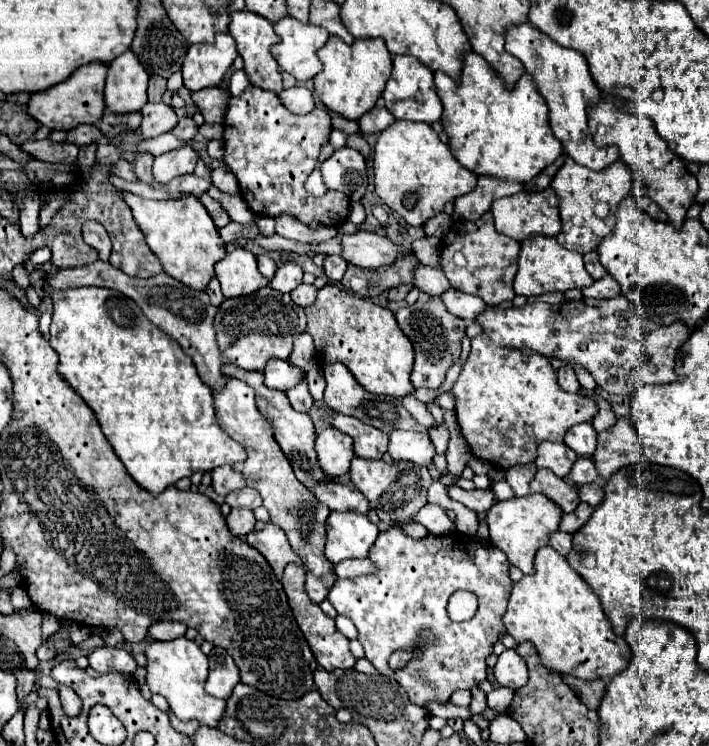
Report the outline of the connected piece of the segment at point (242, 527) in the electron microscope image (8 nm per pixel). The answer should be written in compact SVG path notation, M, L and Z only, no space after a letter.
M234 508L228 518L226 518L226 524L230 528L230 532L238 538L244 538L248 536L252 530L254 530L254 524L256 524L256 518L252 514L252 510L246 510L246 508Z

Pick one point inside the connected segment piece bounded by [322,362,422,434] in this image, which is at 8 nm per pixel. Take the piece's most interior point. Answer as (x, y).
(343, 394)

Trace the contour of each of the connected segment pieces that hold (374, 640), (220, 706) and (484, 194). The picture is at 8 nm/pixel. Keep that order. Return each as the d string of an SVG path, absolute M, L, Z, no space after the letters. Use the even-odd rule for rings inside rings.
M390 528L390 530L378 534L368 558L376 565L378 572L370 574L370 576L336 580L336 584L332 586L332 590L328 594L328 600L340 616L346 616L354 622L354 626L358 628L358 640L364 646L366 658L372 662L372 666L378 672L394 678L406 690L408 698L412 702L416 702L418 706L422 706L428 700L448 702L448 698L454 690L464 690L464 688L472 690L478 682L482 682L486 678L486 668L488 668L486 658L492 654L492 646L494 646L494 642L498 642L498 638L502 634L506 634L502 616L504 616L504 610L508 604L508 596L512 592L512 580L508 576L510 562L508 562L506 554L492 544L486 546L486 542L480 542L472 536L464 536L458 532L456 532L456 536L428 534L424 538L414 540L408 534L404 534L402 528ZM456 590L470 590L478 596L480 608L478 608L476 616L468 622L452 622L448 618L446 604L448 604L448 598ZM420 628L430 628L430 632L434 634L434 638L436 638L434 652L424 652L420 660L410 662L402 670L390 670L390 666L388 666L390 654L398 648L412 646L412 642L416 642L416 638L418 638Z
M176 638L176 640L168 640L168 642L152 642L146 650L144 650L148 664L146 664L146 684L150 688L152 694L160 694L168 700L172 712L180 718L180 720L198 720L204 726L216 728L216 724L220 722L226 702L220 698L210 696L204 690L204 682L208 676L208 656L200 650L200 646L194 640L188 638Z
M480 176L478 178L478 186L456 198L454 202L454 220L476 220L480 218L484 212L490 210L492 202L502 198L502 196L512 196L518 194L522 190L522 184L518 182L502 182L496 178L486 178Z

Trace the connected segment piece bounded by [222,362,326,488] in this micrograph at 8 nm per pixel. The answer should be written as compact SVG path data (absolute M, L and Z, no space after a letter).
M224 362L224 364L222 364L222 374L228 376L228 378L240 378L240 380L244 380L248 386L254 388L254 392L256 392L256 406L258 406L258 410L264 414L264 418L268 418L268 422L272 424L272 428L274 428L274 438L276 438L276 442L280 444L280 448L282 448L284 456L288 458L288 462L292 464L292 470L294 470L296 478L298 478L306 488L312 488L312 484L316 482L316 480L314 480L316 476L318 476L318 478L320 478L320 476L326 478L326 474L324 474L324 472L320 470L320 466L318 466L318 458L316 458L316 450L314 450L316 434L314 434L314 426L312 426L310 416L304 414L304 412L296 412L296 410L290 406L290 402L288 402L288 398L286 398L284 392L268 390L268 388L264 386L264 376L262 376L262 374L242 370L242 368L238 368L238 366L230 364L230 362Z

